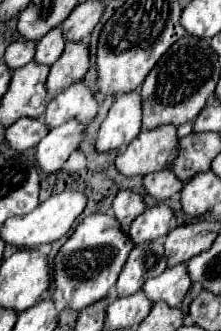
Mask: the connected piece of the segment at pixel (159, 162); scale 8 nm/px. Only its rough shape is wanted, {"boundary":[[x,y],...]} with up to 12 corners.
{"boundary":[[174,126],[142,130],[116,168],[146,176],[168,168],[178,154]]}

